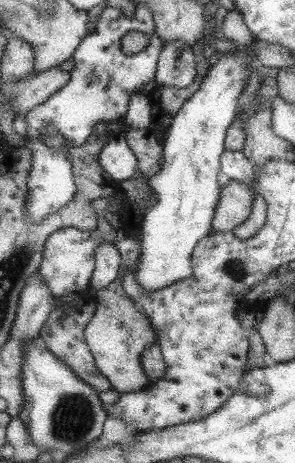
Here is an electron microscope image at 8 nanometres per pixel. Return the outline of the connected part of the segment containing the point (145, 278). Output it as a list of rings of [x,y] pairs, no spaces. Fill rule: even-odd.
[[[249,46],[237,47],[229,51],[229,55],[220,57],[208,68],[206,75],[201,80],[199,88],[173,115],[168,130],[163,135],[162,153],[163,162],[159,172],[146,179],[151,192],[156,195],[156,201],[148,208],[141,219],[140,253],[136,271],[133,276],[144,292],[164,289],[174,282],[186,279],[192,271],[190,254],[195,245],[211,230],[211,221],[214,215],[216,202],[220,197],[220,155],[224,151],[224,138],[227,127],[236,117],[238,98],[243,94],[247,84],[248,74],[255,69],[257,60],[254,60],[254,48]]]

